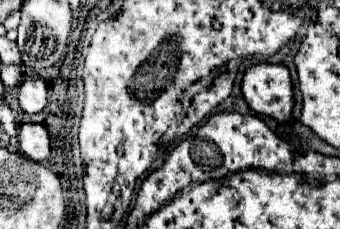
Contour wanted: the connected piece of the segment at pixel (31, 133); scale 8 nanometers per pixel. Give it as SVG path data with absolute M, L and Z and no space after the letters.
M26 123L18 133L20 151L32 161L44 161L50 155L50 137L42 123Z

